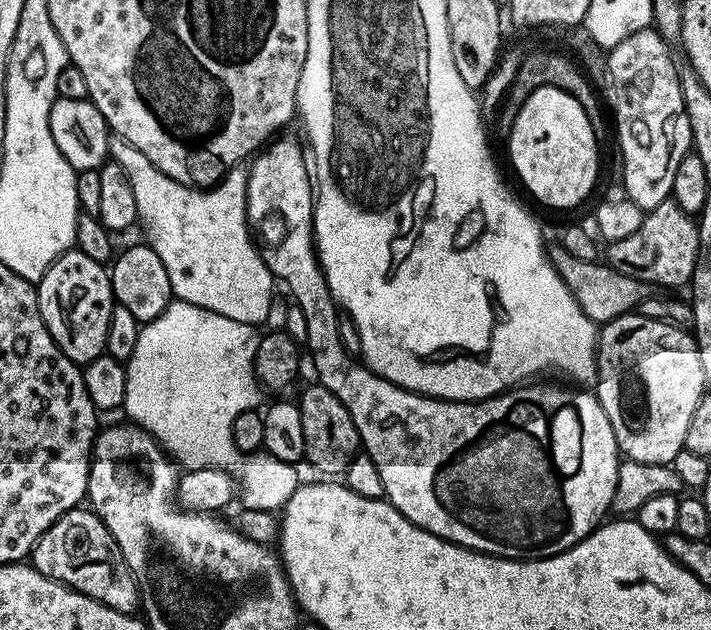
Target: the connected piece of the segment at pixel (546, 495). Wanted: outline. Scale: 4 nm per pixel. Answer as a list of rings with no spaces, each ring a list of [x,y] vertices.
[[[273,139],[247,165],[246,210],[248,211],[248,226],[264,257],[266,266],[272,271],[273,277],[279,283],[281,280],[282,283],[288,284],[288,292],[292,295],[291,299],[298,306],[302,306],[302,315],[306,318],[306,338],[303,343],[308,347],[309,354],[312,355],[312,368],[316,371],[315,379],[322,386],[326,386],[326,390],[330,390],[330,394],[334,394],[334,398],[338,398],[338,402],[342,402],[342,406],[346,406],[346,410],[350,410],[350,418],[354,418],[354,426],[360,435],[363,451],[370,458],[374,458],[374,466],[378,466],[378,474],[382,477],[384,496],[388,503],[393,504],[407,520],[414,522],[420,528],[425,528],[430,534],[449,540],[452,544],[461,544],[463,548],[473,548],[476,552],[484,552],[487,556],[504,556],[508,560],[538,560],[542,556],[553,556],[559,552],[564,552],[567,548],[574,547],[580,540],[585,540],[593,530],[600,527],[602,521],[609,515],[622,459],[622,453],[614,438],[614,430],[610,426],[610,418],[606,418],[606,410],[602,410],[602,406],[596,401],[595,395],[591,391],[581,390],[576,386],[563,388],[560,384],[528,382],[523,386],[502,392],[499,396],[490,396],[486,400],[473,400],[471,402],[441,400],[432,394],[421,394],[416,390],[401,388],[399,384],[390,382],[385,376],[379,376],[372,371],[367,363],[355,364],[357,361],[348,354],[339,340],[339,322],[342,316],[324,277],[320,258],[316,254],[316,241],[312,230],[314,180],[310,175],[310,164],[306,159],[306,152],[301,141],[299,144],[296,140],[280,139]]]

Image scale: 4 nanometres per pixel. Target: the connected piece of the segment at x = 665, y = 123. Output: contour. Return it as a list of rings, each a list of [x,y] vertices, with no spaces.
[[[649,26],[630,34],[630,38],[622,38],[606,56],[606,104],[614,117],[614,132],[616,128],[620,135],[620,156],[624,159],[623,195],[645,210],[671,197],[678,162],[682,162],[692,148],[690,118],[682,102],[678,64],[672,61],[668,48],[671,48],[669,41],[662,39],[655,27]]]

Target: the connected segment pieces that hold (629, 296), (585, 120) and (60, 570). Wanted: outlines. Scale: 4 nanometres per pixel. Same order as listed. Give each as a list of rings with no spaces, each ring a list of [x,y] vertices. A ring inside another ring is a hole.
[[[559,246],[549,247],[547,253],[548,259],[558,270],[562,282],[566,282],[570,294],[574,294],[578,306],[598,326],[631,313],[639,305],[641,299],[649,295],[649,285],[641,284],[640,281],[608,267],[607,263],[596,260],[582,262],[582,258],[574,258],[574,254],[566,254],[566,250]]]
[[[542,86],[534,90],[526,102],[522,102],[507,131],[508,156],[512,159],[512,168],[520,175],[521,182],[528,187],[534,199],[552,208],[572,208],[591,194],[600,176],[600,148],[596,145],[598,133],[592,128],[588,111],[574,97],[566,94],[566,90],[558,90],[554,86]]]
[[[77,506],[59,516],[50,530],[38,538],[30,553],[30,563],[42,574],[46,574],[46,578],[94,598],[110,606],[110,610],[132,614],[140,608],[140,591],[132,571],[122,558],[120,547],[99,516],[87,507]]]

